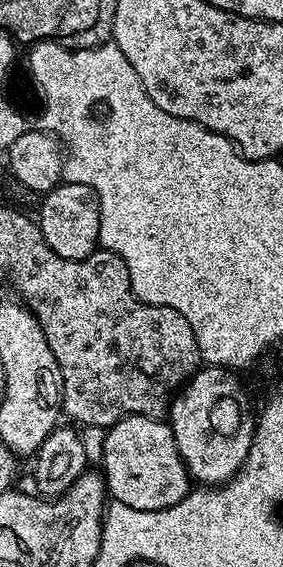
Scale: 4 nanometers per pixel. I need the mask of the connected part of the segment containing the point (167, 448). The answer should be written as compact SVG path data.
M131 414L107 427L106 431L102 473L111 501L130 504L130 508L161 510L185 498L190 489L190 475L167 421Z

